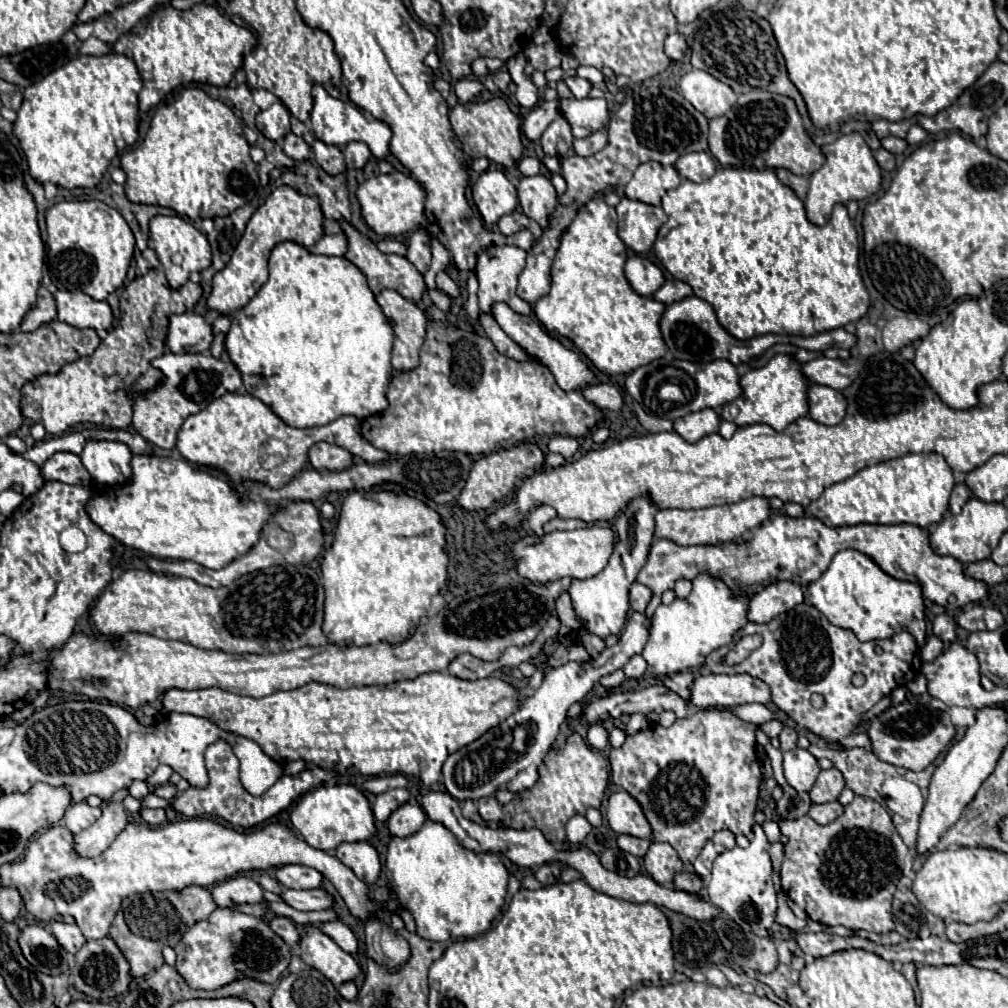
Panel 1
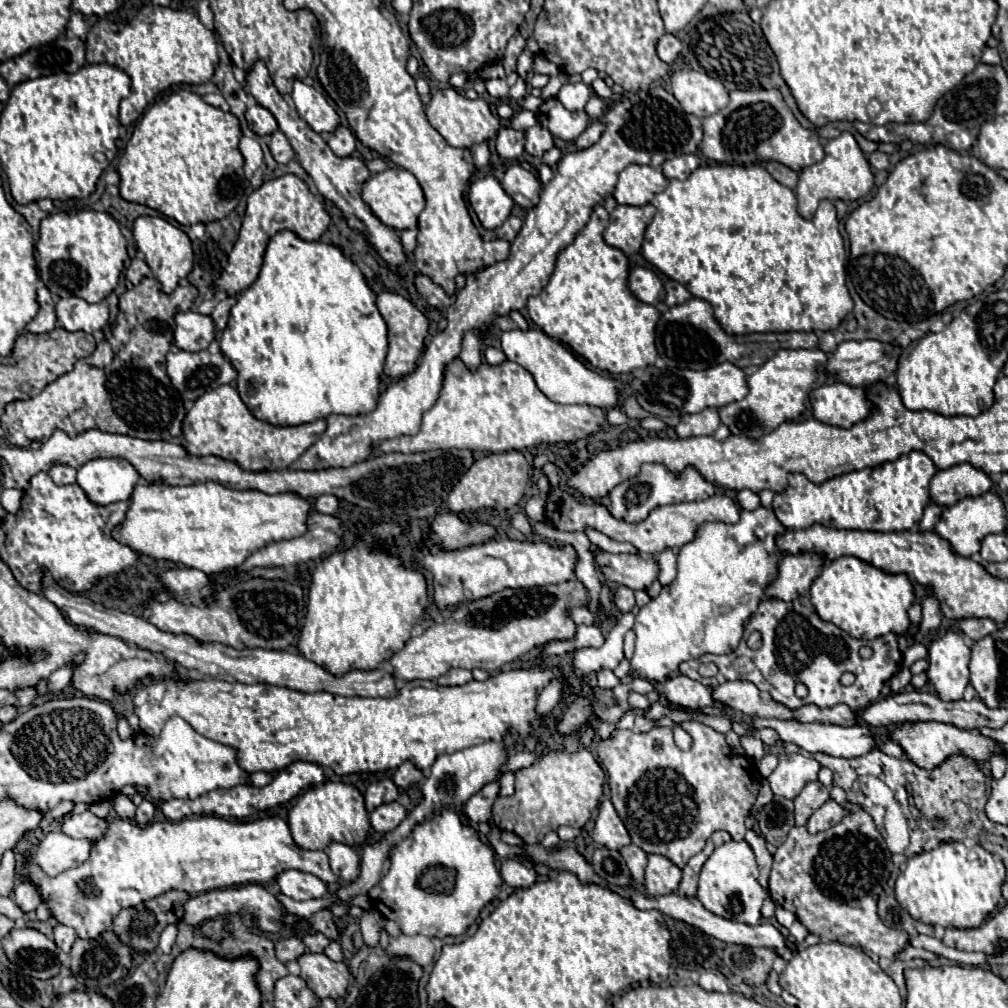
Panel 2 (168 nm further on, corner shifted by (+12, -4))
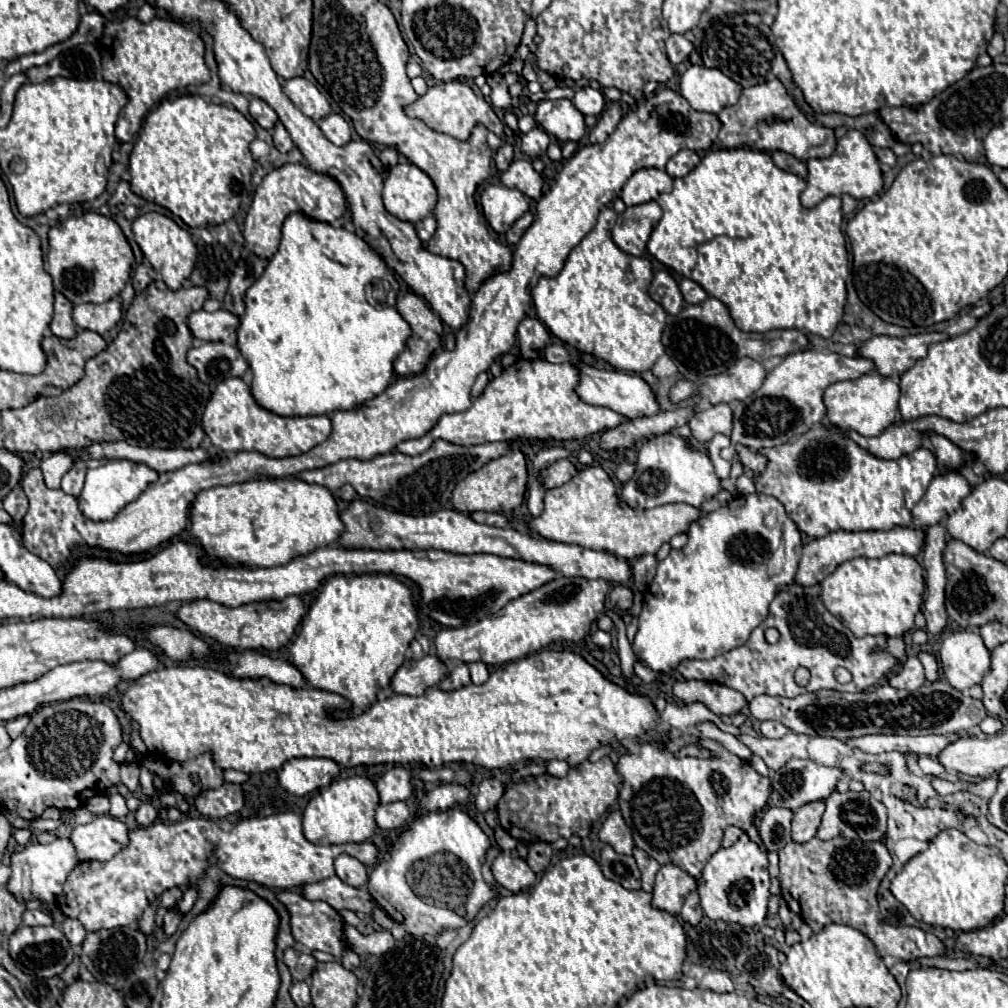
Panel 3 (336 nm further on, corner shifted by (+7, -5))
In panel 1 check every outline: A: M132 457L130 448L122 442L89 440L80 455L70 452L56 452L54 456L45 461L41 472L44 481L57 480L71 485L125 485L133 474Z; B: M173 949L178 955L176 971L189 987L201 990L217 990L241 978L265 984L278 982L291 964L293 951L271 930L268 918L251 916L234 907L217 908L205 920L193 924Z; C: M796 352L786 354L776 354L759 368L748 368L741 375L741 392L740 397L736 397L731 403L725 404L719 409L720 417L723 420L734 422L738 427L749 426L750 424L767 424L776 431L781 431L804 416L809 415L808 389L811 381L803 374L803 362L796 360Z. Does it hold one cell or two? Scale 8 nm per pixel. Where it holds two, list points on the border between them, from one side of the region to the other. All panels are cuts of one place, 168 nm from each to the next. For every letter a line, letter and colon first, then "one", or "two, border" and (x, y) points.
A: two, border (79, 455), (78, 457), (92, 483)
B: one
C: one

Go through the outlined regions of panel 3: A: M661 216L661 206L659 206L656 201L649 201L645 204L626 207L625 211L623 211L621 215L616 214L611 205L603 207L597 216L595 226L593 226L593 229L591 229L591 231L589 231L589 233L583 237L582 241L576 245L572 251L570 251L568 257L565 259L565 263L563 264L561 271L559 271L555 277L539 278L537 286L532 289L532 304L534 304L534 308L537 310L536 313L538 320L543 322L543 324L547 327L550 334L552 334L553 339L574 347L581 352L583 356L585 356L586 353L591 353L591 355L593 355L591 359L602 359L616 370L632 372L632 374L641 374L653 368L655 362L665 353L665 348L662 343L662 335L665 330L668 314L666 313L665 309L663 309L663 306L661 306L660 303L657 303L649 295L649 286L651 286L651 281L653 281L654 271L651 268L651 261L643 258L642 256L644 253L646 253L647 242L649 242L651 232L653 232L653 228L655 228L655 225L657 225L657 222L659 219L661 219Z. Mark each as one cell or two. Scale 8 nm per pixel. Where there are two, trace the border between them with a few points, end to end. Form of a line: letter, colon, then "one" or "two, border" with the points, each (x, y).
A: two, border (618, 215), (611, 228), (612, 240), (625, 252), (641, 257)

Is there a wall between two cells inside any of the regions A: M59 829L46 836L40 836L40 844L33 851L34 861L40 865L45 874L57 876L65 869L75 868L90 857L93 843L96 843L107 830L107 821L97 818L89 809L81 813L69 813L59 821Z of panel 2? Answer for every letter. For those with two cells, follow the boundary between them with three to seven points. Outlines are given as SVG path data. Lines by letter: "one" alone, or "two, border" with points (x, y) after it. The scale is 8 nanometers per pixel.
A: two, border (59, 828), (71, 837), (87, 838), (92, 843)

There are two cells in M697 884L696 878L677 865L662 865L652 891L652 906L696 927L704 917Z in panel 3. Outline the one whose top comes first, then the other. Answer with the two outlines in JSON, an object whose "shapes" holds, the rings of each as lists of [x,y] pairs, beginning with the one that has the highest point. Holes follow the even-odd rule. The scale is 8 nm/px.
{"shapes":[[[[662,865],[652,891],[652,906],[679,917],[686,897],[696,890],[697,884],[696,878],[677,865]]],[[[695,890],[686,897],[685,904],[683,904],[681,912],[679,912],[679,919],[696,927],[700,925],[702,917],[704,917],[704,912],[702,911],[700,899]]]]}

